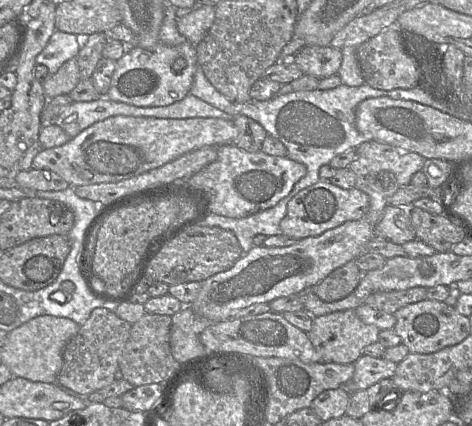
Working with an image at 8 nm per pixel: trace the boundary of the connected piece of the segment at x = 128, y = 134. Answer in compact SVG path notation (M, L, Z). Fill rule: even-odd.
M113 116L94 123L62 146L42 149L35 156L32 168L50 170L62 177L70 187L118 182L163 166L205 146L235 144L238 135L233 121L221 118Z

